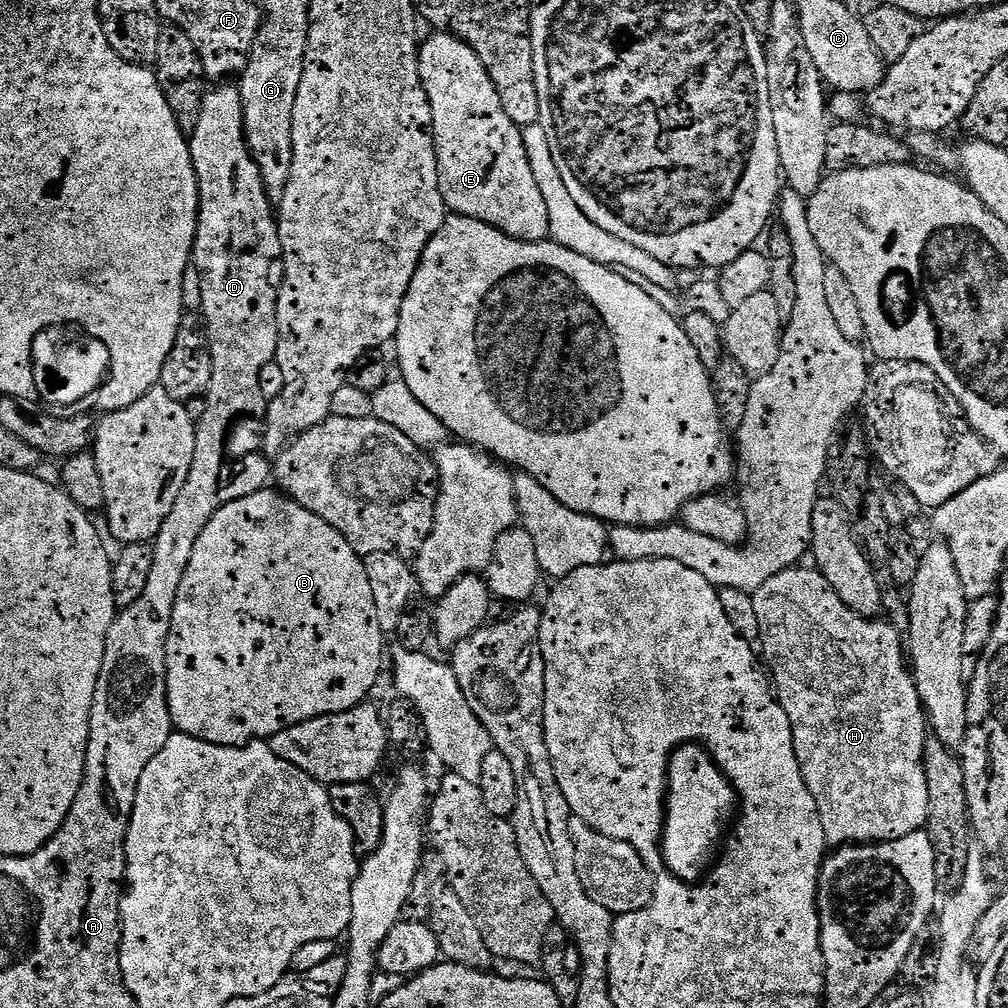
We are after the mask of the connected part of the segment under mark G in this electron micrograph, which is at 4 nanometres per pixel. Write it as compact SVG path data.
M267 13L262 24L262 43L253 51L239 81L244 113L244 136L269 193L283 193L292 177L296 99L306 70L308 35L312 33L313 13Z

